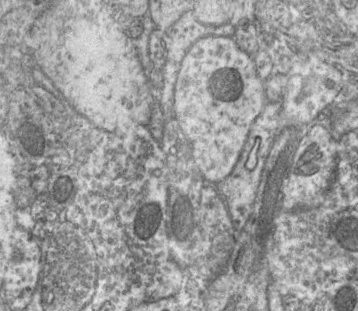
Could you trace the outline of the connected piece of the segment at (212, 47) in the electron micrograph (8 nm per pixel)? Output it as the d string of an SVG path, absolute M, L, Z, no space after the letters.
M202 37L184 55L174 85L173 116L189 141L194 162L207 183L217 184L232 172L250 128L267 102L264 83L256 72L252 56L241 50L234 38Z

